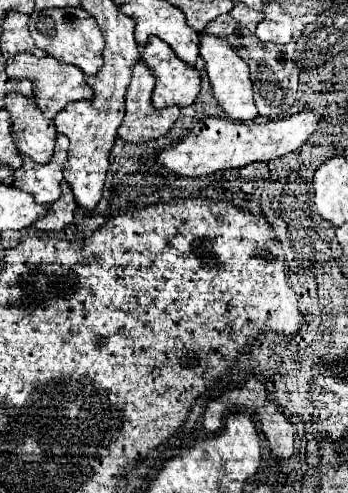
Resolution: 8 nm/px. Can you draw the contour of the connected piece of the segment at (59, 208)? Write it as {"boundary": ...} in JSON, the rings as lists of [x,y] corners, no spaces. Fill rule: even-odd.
{"boundary":[[[62,181],[62,195],[58,201],[54,201],[48,209],[48,213],[44,217],[40,217],[40,221],[36,221],[36,225],[30,225],[30,229],[34,231],[58,231],[66,225],[72,223],[72,213],[76,209],[76,201],[72,195],[72,189],[66,181]]]}

